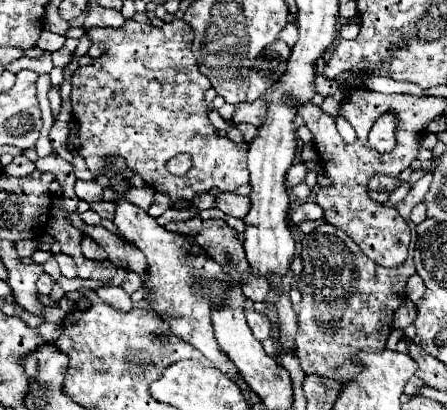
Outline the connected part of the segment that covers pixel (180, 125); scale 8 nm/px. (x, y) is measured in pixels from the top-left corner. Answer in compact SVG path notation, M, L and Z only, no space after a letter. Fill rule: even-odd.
M127 18L121 28L89 28L87 38L91 40L91 44L105 46L105 52L89 66L77 68L77 72L73 74L71 104L73 116L79 124L77 152L85 158L87 168L95 178L123 172L123 168L117 168L113 162L109 162L109 158L123 158L125 170L139 174L149 186L169 194L173 202L177 202L179 198L191 200L195 194L209 192L211 188L219 188L221 192L235 192L239 186L249 184L249 144L237 144L229 138L215 136L215 128L211 128L211 122L207 118L203 96L211 88L211 82L195 66L195 58L191 54L193 30L185 20L175 18L157 28L153 24L141 24L133 18ZM181 152L187 152L193 160L193 166L185 178L167 172L167 160Z

